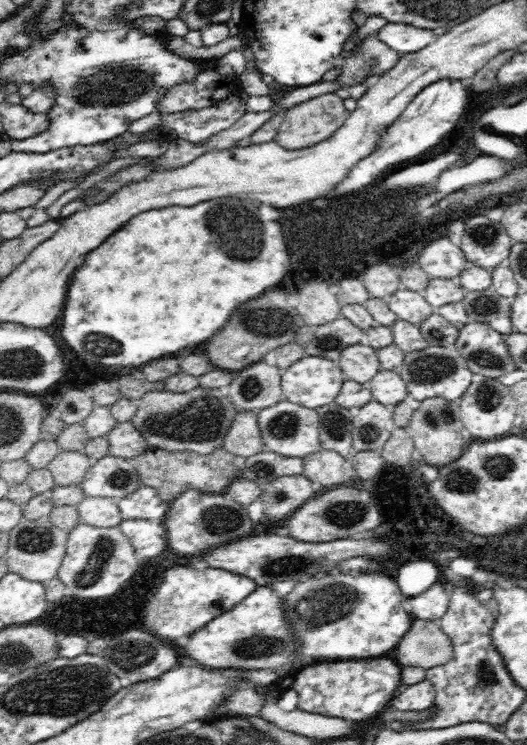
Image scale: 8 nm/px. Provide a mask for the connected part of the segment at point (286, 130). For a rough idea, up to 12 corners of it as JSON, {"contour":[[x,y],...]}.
{"contour":[[336,93],[289,108],[274,141],[286,150],[314,146],[349,112]]}

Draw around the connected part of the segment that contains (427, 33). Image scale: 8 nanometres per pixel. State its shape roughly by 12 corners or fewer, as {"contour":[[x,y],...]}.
{"contour":[[386,23],[377,32],[400,54],[416,52],[436,40],[429,29]]}

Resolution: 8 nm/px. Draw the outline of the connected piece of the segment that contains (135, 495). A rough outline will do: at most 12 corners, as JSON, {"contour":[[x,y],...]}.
{"contour":[[144,484],[116,501],[123,520],[162,521],[171,506]]}

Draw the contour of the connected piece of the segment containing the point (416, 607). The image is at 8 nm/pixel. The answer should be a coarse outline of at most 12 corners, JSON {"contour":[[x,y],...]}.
{"contour":[[434,583],[407,600],[413,618],[437,621],[450,591]]}

